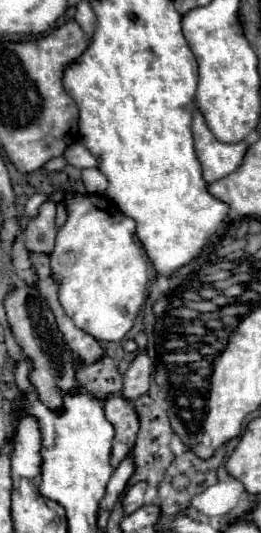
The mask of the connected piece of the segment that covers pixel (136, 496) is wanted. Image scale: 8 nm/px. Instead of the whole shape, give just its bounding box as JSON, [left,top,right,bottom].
[122,483,146,515]

